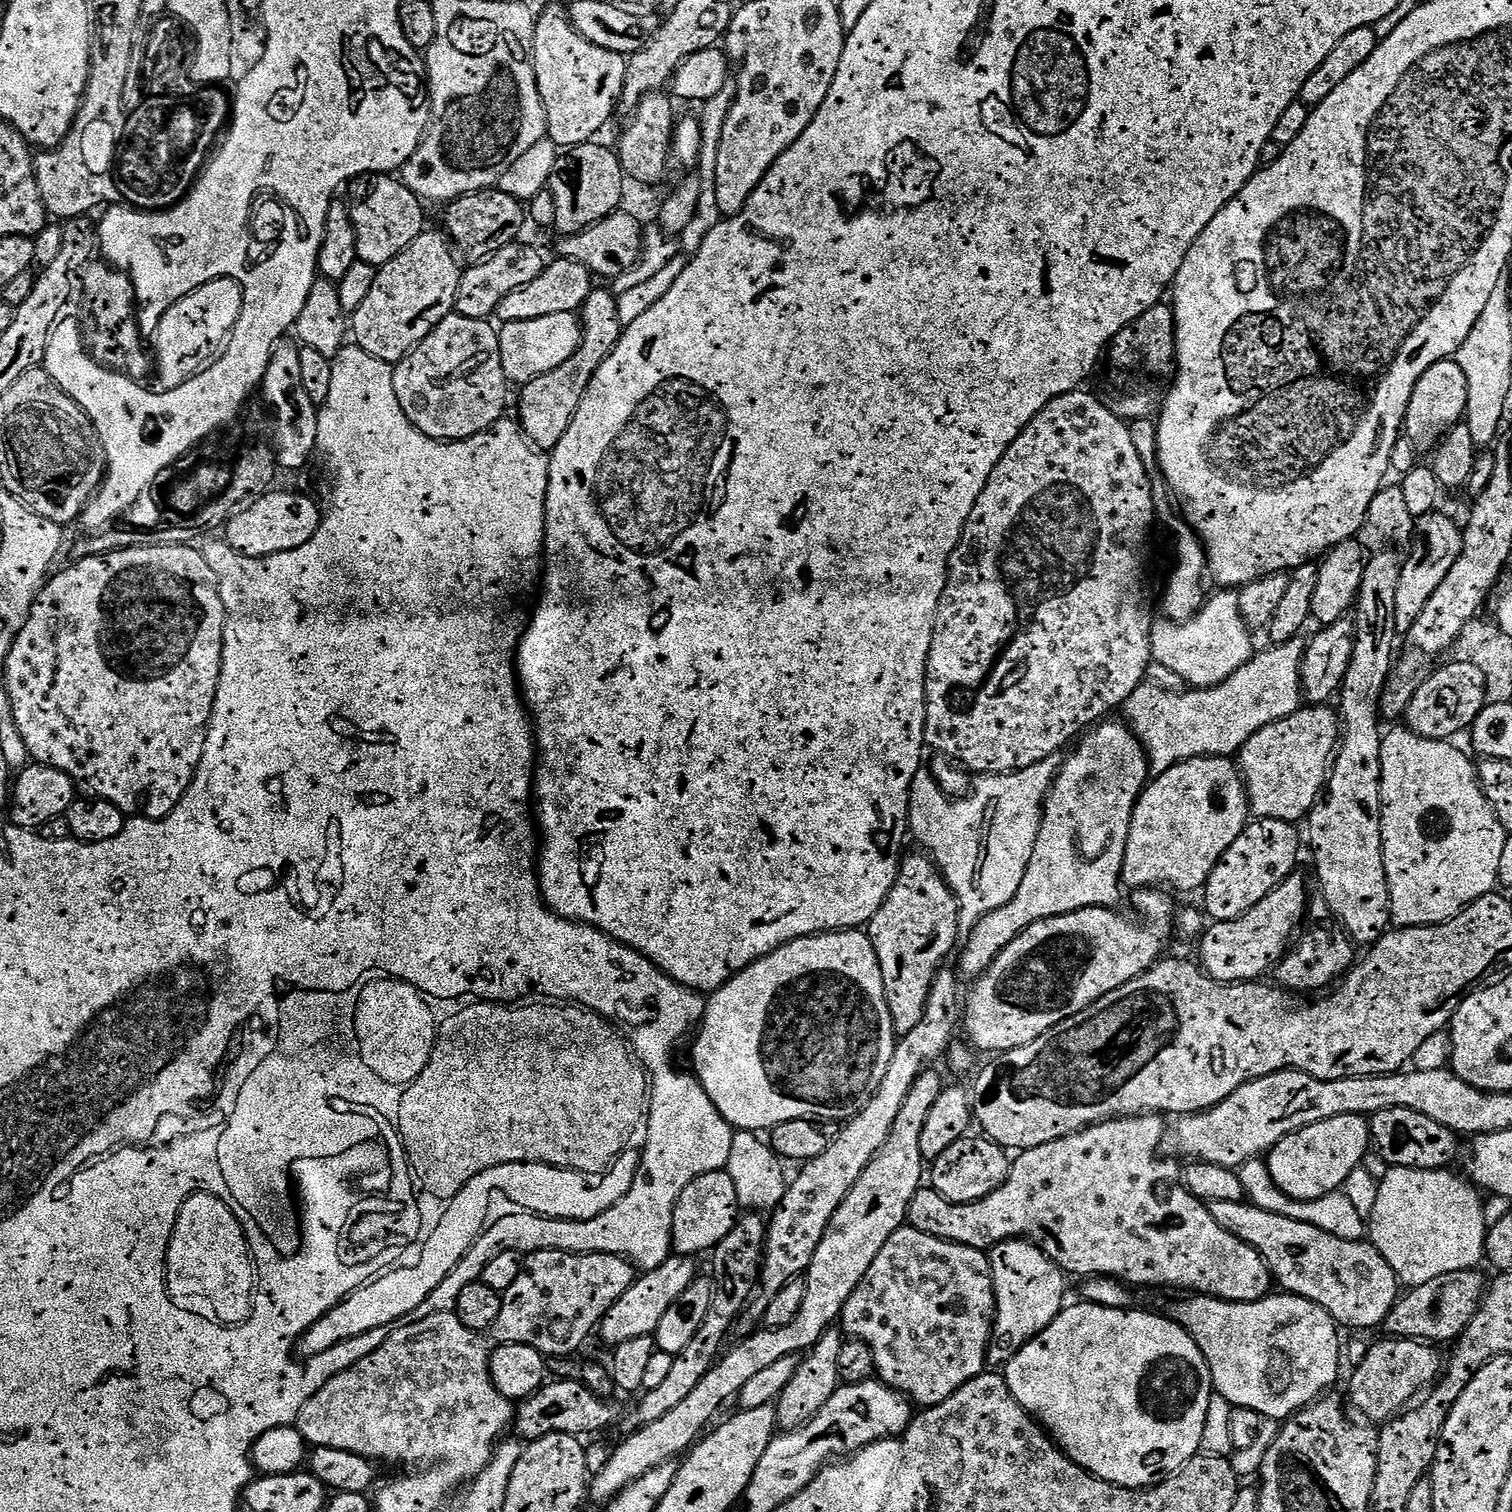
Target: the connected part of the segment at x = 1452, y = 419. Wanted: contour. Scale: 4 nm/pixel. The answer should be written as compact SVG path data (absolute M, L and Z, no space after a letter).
M1455 359L1440 360L1426 370L1426 373L1415 384L1410 406L1404 416L1403 431L1419 453L1433 451L1443 440L1445 433L1453 425L1461 423L1465 417L1468 400L1468 380L1466 374Z

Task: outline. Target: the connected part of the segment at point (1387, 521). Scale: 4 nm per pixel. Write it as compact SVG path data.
M1385 486L1380 489L1379 494L1374 498L1374 502L1370 502L1370 510L1366 514L1364 524L1360 528L1359 542L1364 547L1366 557L1366 567L1364 569L1364 577L1362 578L1362 586L1360 594L1356 597L1354 605L1354 619L1356 621L1356 641L1354 642L1354 654L1350 658L1350 666L1346 670L1346 678L1344 685L1341 686L1338 693L1338 701L1340 700L1340 708L1338 707L1338 715L1342 725L1342 735L1338 741L1338 751L1335 753L1334 759L1330 764L1330 775L1325 783L1323 793L1319 800L1316 801L1312 811L1306 817L1306 825L1308 824L1308 836L1306 832L1306 840L1312 843L1312 856L1316 859L1316 874L1320 878L1320 888L1324 891L1324 898L1332 907L1332 912L1338 919L1344 923L1343 931L1351 936L1357 945L1371 946L1389 931L1390 928L1390 894L1388 893L1388 879L1386 878L1386 866L1382 858L1382 713L1380 711L1380 699L1384 693L1384 687L1388 684L1388 677L1394 671L1392 659L1396 656L1396 641L1398 635L1395 630L1395 610L1394 602L1397 601L1398 582L1402 578L1403 567L1407 564L1408 553L1413 544L1413 532L1408 529L1408 524L1414 518L1410 514L1410 509L1406 506L1406 501L1402 495L1402 490L1398 486Z

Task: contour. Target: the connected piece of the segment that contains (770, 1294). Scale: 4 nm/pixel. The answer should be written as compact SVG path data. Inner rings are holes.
M942 970L934 978L934 982L930 986L930 998L926 998L926 1010L922 1010L922 1018L918 1021L918 1026L914 1026L914 1030L910 1030L910 1034L897 1039L894 1058L890 1058L890 1067L886 1069L886 1074L882 1077L882 1086L878 1086L878 1090L874 1090L874 1098L870 1098L870 1102L866 1102L866 1106L862 1106L859 1114L841 1127L844 1129L837 1136L833 1135L829 1139L826 1150L822 1150L822 1154L818 1154L818 1158L807 1161L801 1167L804 1169L796 1177L794 1175L791 1177L785 1190L785 1196L780 1204L771 1210L768 1220L768 1236L764 1239L764 1262L760 1266L758 1294L753 1295L751 1304L748 1305L739 1321L738 1328L741 1328L741 1333L751 1333L754 1326L763 1321L766 1306L776 1297L778 1290L782 1290L782 1286L801 1279L807 1273L810 1262L818 1250L818 1242L822 1242L822 1238L826 1234L826 1226L830 1222L830 1218L834 1218L834 1210L838 1210L838 1206L842 1206L842 1202L846 1198L846 1194L850 1194L854 1182L858 1182L858 1178L862 1178L862 1170L866 1170L866 1166L870 1166L874 1154L878 1154L878 1150L882 1150L882 1146L890 1134L890 1126L894 1126L894 1118L898 1116L902 1102L906 1102L906 1094L910 1094L910 1086L914 1086L916 1079L931 1065L928 1064L931 1060L936 1060L939 1056L941 1059L952 1047L954 1043L952 1034L958 1030L958 1015L962 1010L962 988L960 992L961 977L955 971L953 971L954 973L948 971Z

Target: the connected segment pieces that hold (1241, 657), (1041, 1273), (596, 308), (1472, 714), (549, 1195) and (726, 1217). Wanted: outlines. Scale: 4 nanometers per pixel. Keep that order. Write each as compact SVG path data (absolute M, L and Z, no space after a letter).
M1224 588L1220 590L1220 593L1212 595L1205 601L1203 607L1199 610L1199 612L1196 612L1195 615L1193 615L1188 620L1183 621L1174 621L1166 616L1157 617L1152 624L1151 628L1151 652L1152 652L1152 659L1153 663L1160 663L1162 666L1166 666L1166 668L1172 670L1172 672L1178 674L1180 678L1183 680L1183 683L1185 685L1188 685L1189 687L1199 689L1199 688L1210 688L1212 686L1218 686L1227 678L1232 676L1235 672L1238 671L1238 669L1242 668L1242 666L1246 665L1248 663L1253 655L1254 655L1254 648L1252 648L1252 630L1245 622L1244 618L1241 616L1241 608L1240 608L1240 593L1237 589L1229 589Z
M1023 1238L1004 1240L1001 1244L994 1245L990 1250L990 1259L992 1261L992 1285L996 1295L996 1320L992 1324L992 1340L988 1344L988 1364L1004 1366L1014 1358L1014 1354L1018 1354L1018 1350L1022 1350L1024 1344L1028 1344L1042 1330L1046 1330L1046 1326L1054 1322L1056 1315L1064 1311L1066 1273L1037 1244L1031 1244L1029 1240Z
M597 287L590 298L586 298L584 307L578 313L584 326L584 337L578 350L574 350L574 354L570 354L570 358L566 358L566 362L562 362L558 370L550 370L550 374L542 374L519 389L518 423L524 429L528 441L541 450L551 450L558 446L558 442L562 442L562 434L566 434L578 410L578 402L582 402L582 398L588 395L590 378L598 374L598 366L606 362L606 358L620 341L622 325L618 318L616 296L607 287L604 288Z
M1453 659L1450 664L1442 665L1433 676L1425 675L1416 685L1414 698L1410 698L1408 709L1403 714L1406 727L1424 738L1434 738L1435 740L1451 741L1456 738L1452 736L1458 735L1459 732L1467 733L1478 718L1478 714L1484 709L1484 705L1488 703L1486 684L1486 678L1478 666Z
M627 1148L613 1165L614 1172L608 1178L604 1178L600 1188L594 1188L594 1182L588 1184L586 1178L582 1178L578 1174L558 1172L558 1170L553 1170L549 1164L542 1163L503 1163L501 1167L496 1167L494 1178L500 1178L500 1180L496 1180L496 1186L500 1182L500 1189L504 1190L508 1196L516 1198L522 1204L526 1198L524 1206L528 1206L528 1200L533 1197L536 1200L536 1210L540 1210L540 1212L546 1212L552 1216L584 1218L584 1216L596 1214L598 1210L608 1206L616 1198L624 1197L626 1191L632 1188L634 1175L640 1168L640 1152L634 1148Z
M726 1171L702 1174L682 1190L682 1198L674 1206L674 1226L672 1227L672 1247L677 1256L699 1257L699 1252L711 1253L712 1249L734 1230L741 1215L737 1190L730 1174Z

